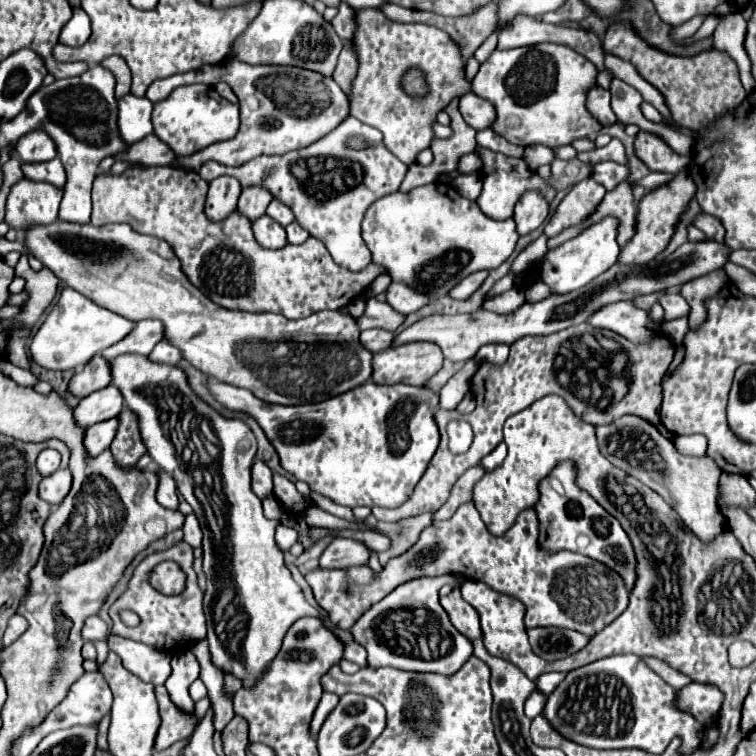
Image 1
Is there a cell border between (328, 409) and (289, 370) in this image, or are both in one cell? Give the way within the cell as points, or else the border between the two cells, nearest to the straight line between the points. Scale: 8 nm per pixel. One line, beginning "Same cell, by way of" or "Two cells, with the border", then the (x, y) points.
Two cells, with the border (263, 400), (285, 406), (317, 403), (340, 396), (345, 392), (353, 391), (353, 388), (361, 387)

